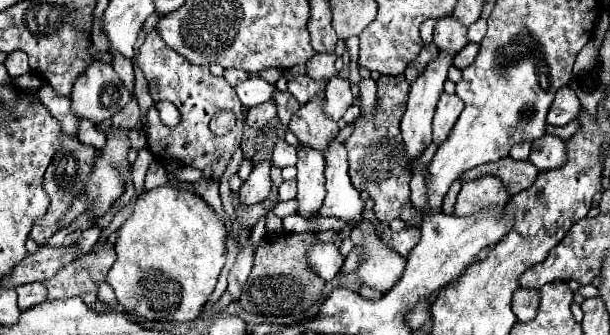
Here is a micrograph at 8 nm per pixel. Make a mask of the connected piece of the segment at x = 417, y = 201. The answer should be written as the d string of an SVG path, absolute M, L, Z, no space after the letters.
M413 173L411 179L411 203L419 211L427 207L427 187L425 187L425 177L421 173Z

